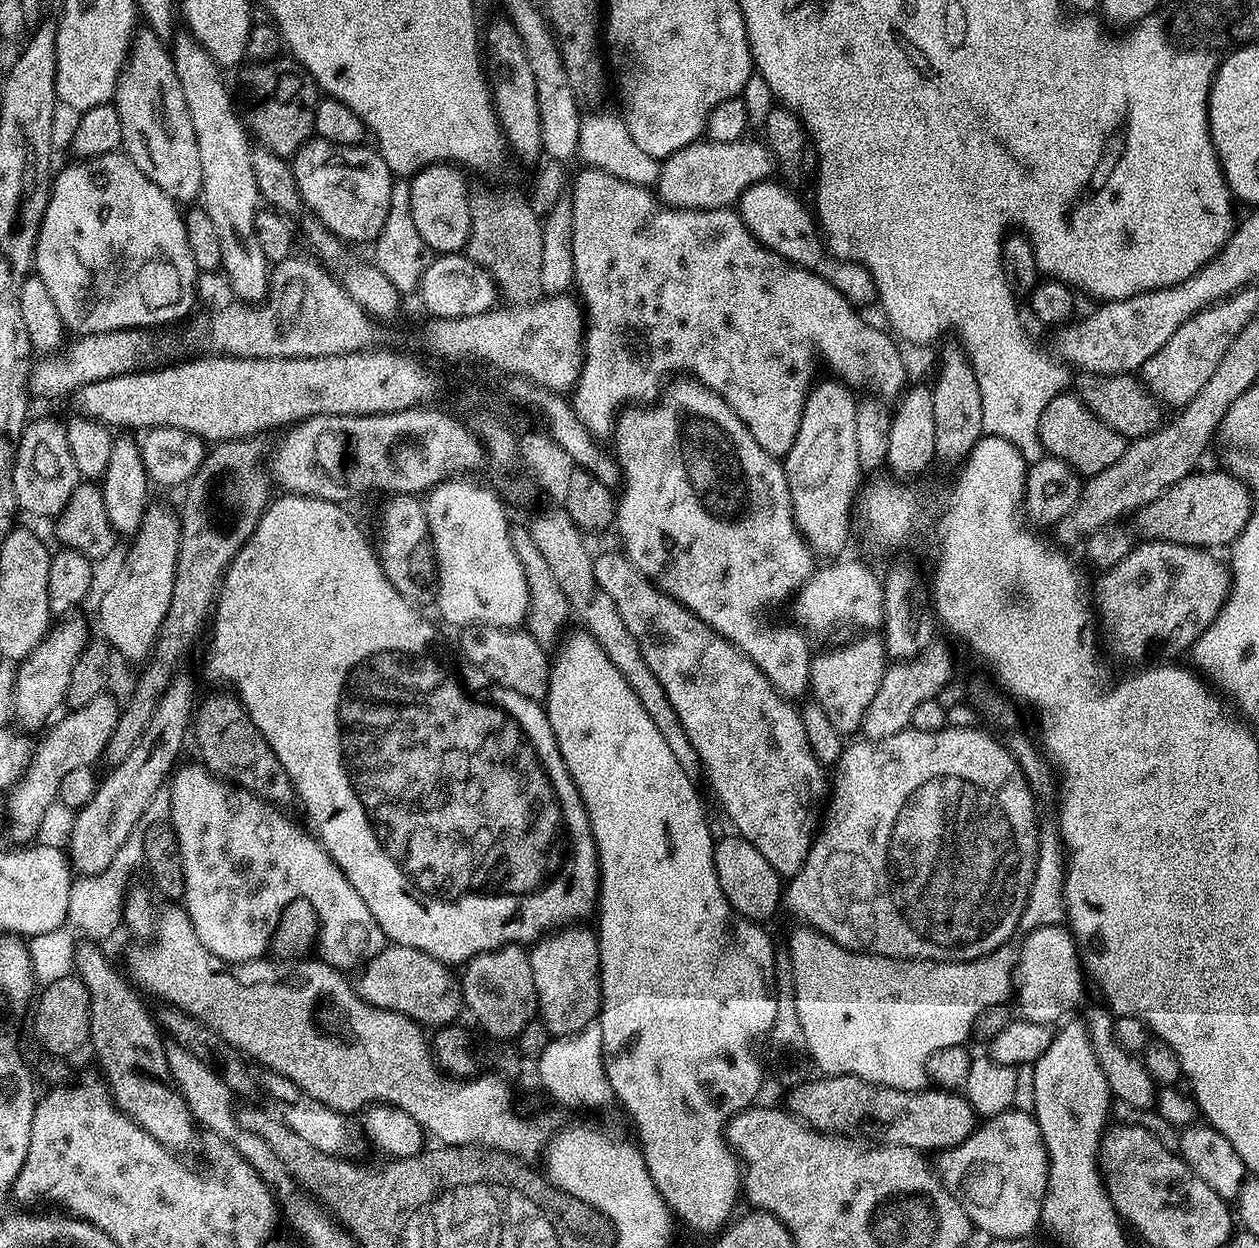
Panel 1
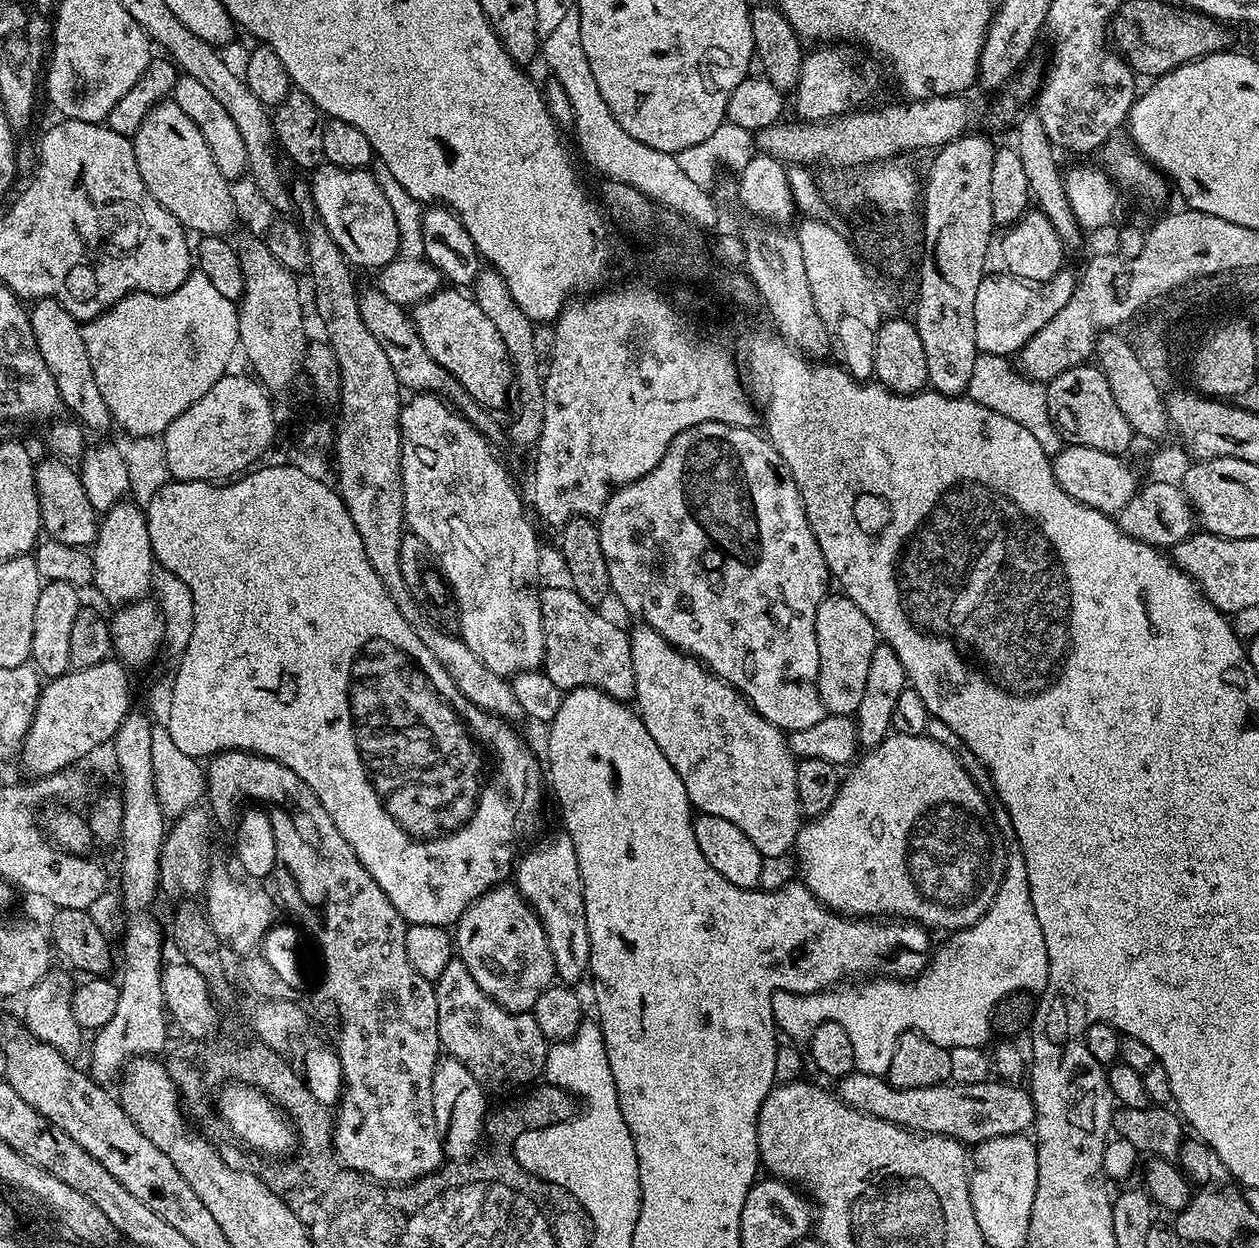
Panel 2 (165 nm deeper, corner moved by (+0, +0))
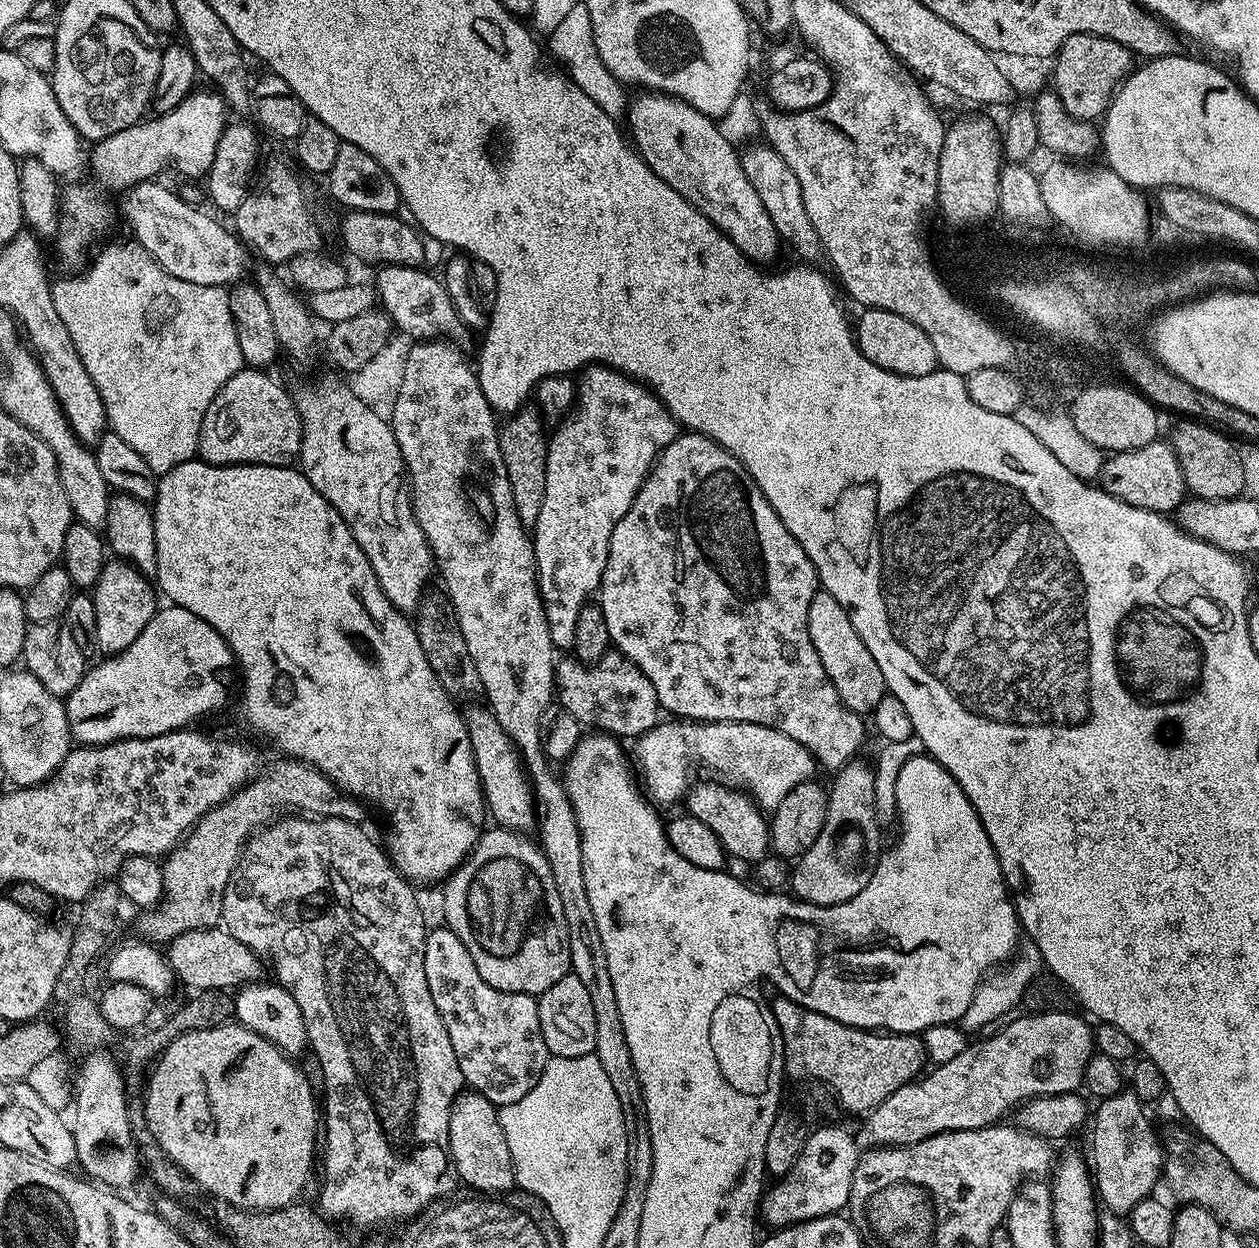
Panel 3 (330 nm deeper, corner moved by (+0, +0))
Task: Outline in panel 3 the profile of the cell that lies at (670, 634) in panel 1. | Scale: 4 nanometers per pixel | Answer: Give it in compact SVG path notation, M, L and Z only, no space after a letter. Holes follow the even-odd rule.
M696 782L689 787L686 797L687 815L698 818L698 822L706 822L729 857L737 856L740 860L751 862L767 857L770 852L770 820L760 805L743 790L719 782L711 783Z

